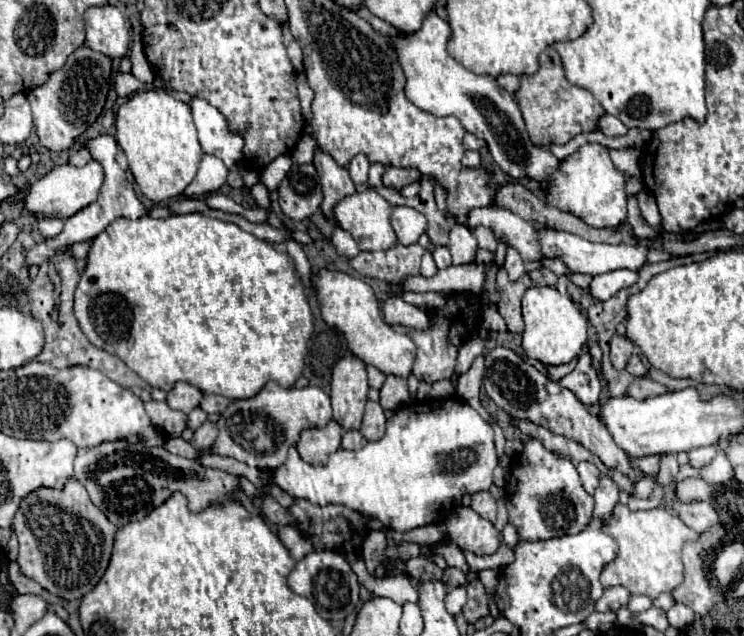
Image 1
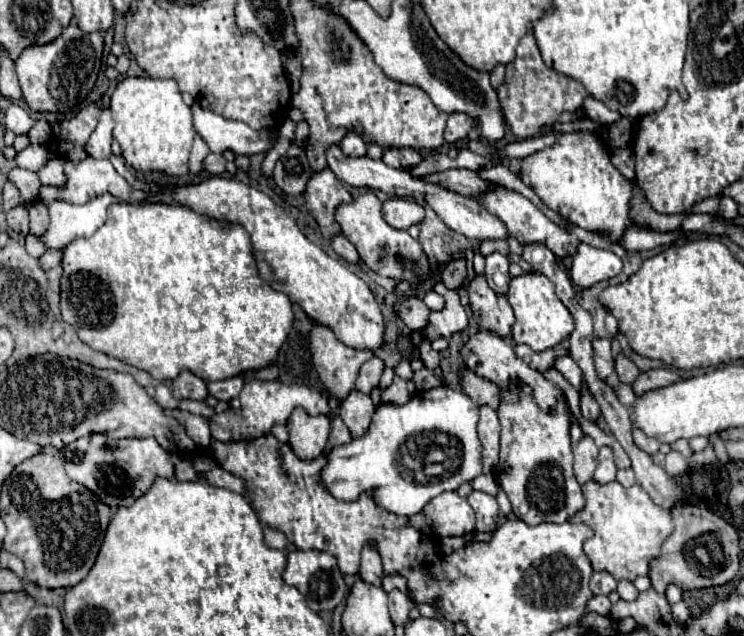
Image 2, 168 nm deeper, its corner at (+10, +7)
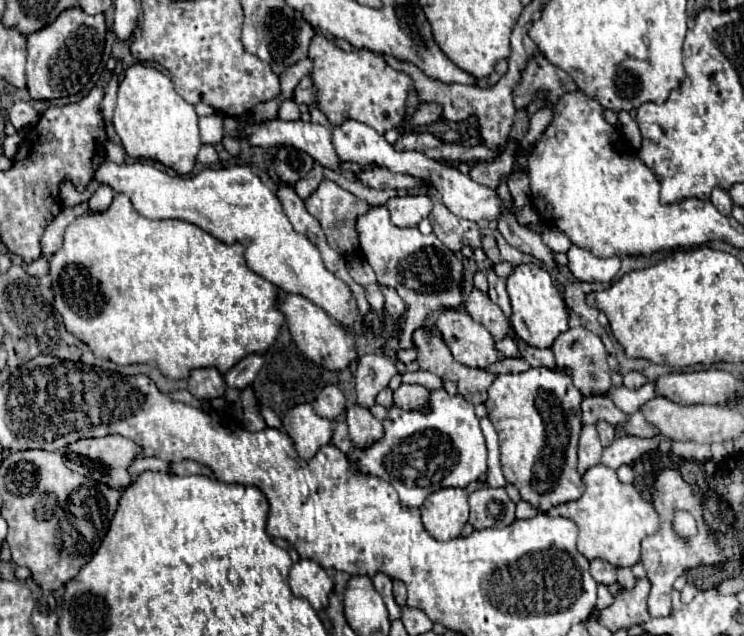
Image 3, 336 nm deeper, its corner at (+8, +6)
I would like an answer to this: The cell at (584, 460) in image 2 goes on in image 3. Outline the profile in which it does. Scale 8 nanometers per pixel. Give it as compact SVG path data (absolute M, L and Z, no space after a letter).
M594 424L582 426L580 432L580 444L578 444L578 474L584 474L590 466L600 464L602 456L602 444L598 438L598 430Z

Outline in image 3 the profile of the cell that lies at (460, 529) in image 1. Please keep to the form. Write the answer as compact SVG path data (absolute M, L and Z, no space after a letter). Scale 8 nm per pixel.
M464 488L436 490L420 506L420 516L434 540L456 538L468 522L468 492Z

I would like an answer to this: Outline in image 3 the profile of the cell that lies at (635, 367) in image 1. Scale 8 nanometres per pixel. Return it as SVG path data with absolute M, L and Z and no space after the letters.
M628 372L628 374L624 376L624 386L630 388L630 390L638 390L638 388L644 386L646 382L648 382L646 376L640 374L640 372Z

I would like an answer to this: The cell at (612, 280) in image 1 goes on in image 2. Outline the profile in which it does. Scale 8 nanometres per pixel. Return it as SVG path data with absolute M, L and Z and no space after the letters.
M584 243L578 247L578 253L572 261L574 263L570 269L570 279L582 289L588 289L598 281L612 279L622 271L622 259L612 251L596 249Z

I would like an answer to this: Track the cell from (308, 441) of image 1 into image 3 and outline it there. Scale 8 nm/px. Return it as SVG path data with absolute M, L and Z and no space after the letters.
M310 404L290 408L282 424L286 434L294 440L298 456L306 462L318 452L320 446L326 446L332 438L332 422L318 416Z

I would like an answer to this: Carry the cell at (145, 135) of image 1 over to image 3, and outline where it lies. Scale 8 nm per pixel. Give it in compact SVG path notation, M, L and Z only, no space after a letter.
M138 62L126 68L118 88L112 124L128 156L158 160L182 176L192 172L202 146L198 116L194 106L176 94L172 80L154 66Z

